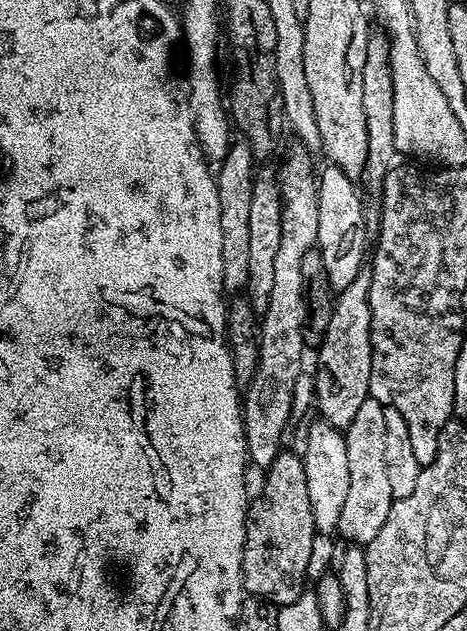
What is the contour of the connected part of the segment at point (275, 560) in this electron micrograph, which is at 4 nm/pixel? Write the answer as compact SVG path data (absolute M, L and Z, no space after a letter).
M288 448L281 449L269 464L264 478L264 491L251 499L246 520L246 540L242 552L242 576L244 589L251 597L265 598L279 608L294 604L298 596L306 592L304 581L308 578L308 565L312 562L312 549L316 546L318 531L314 524L314 512L310 512L310 491L306 489L306 468L303 457Z

